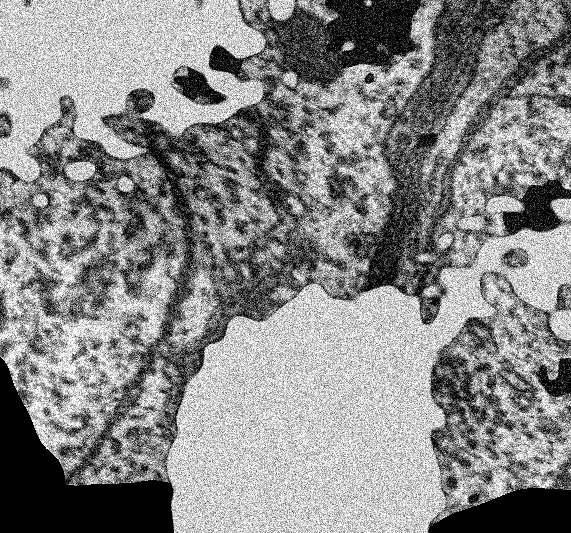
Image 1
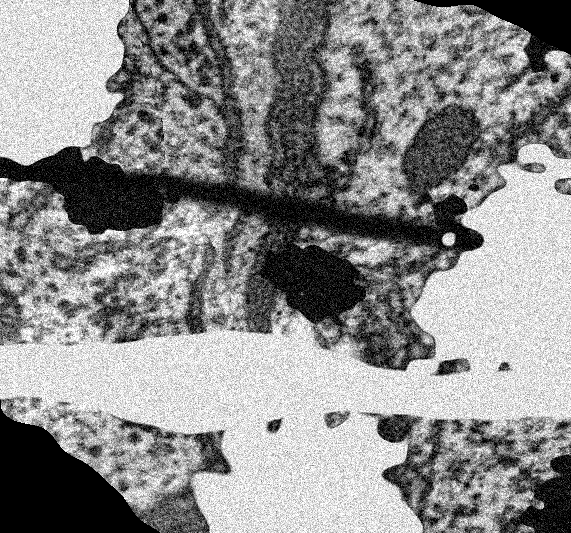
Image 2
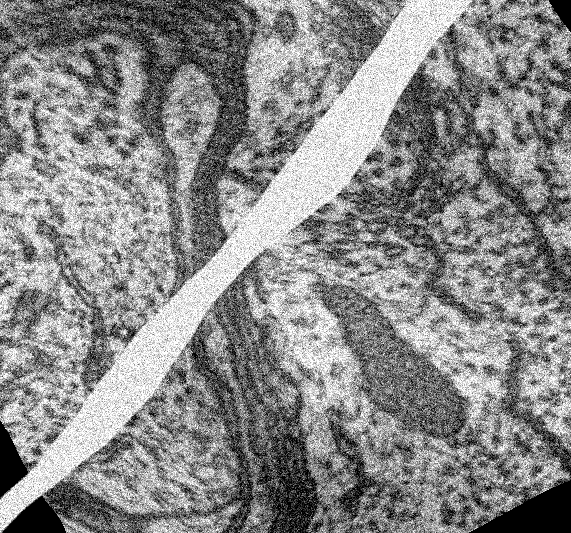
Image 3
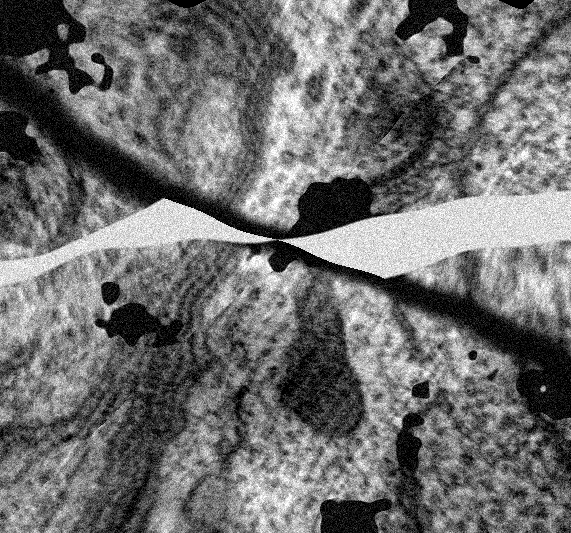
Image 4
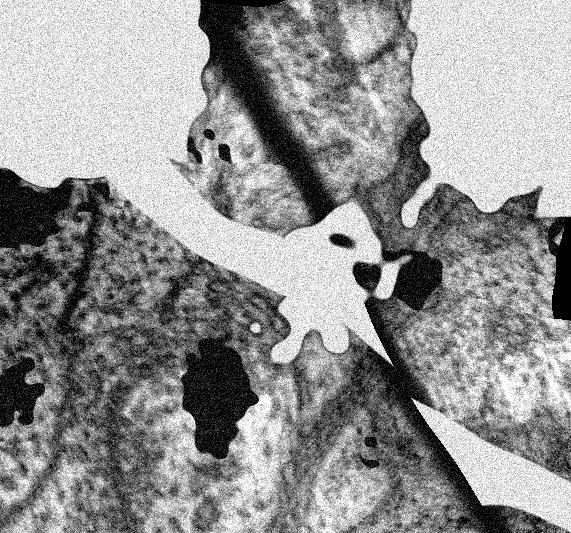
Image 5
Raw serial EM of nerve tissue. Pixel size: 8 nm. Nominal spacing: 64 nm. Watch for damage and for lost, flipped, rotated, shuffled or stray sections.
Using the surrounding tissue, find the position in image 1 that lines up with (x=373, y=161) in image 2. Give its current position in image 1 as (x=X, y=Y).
(x=379, y=86)

